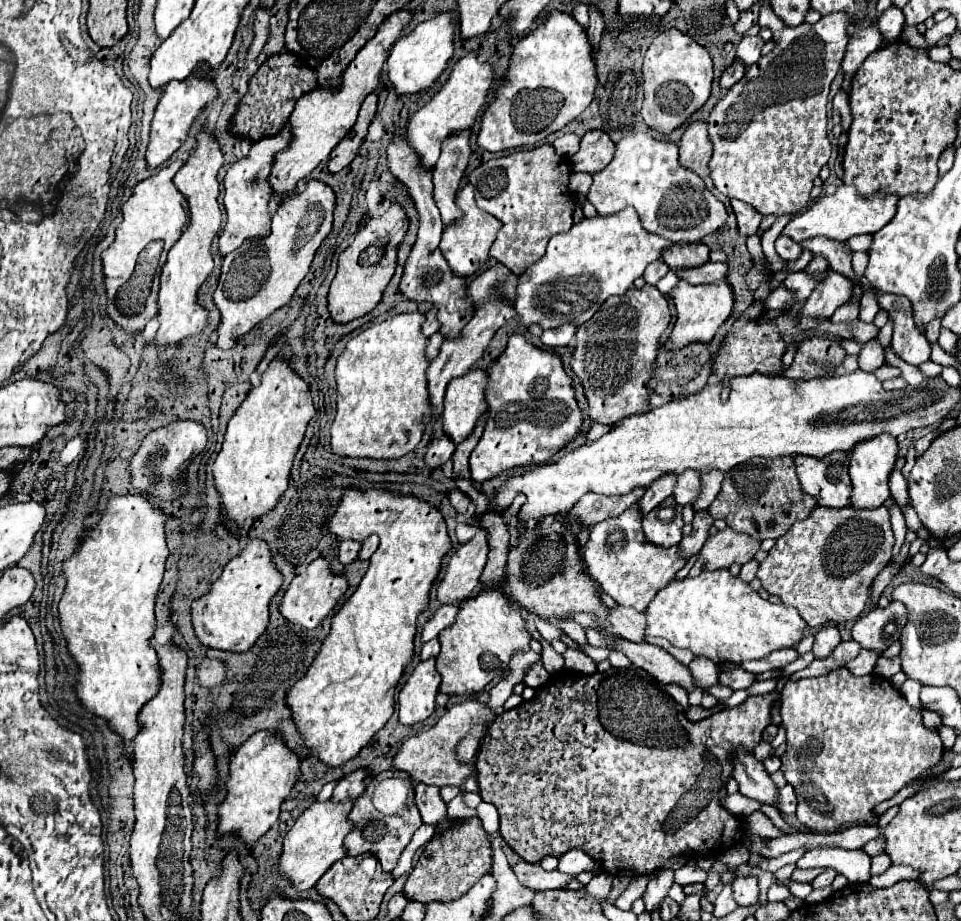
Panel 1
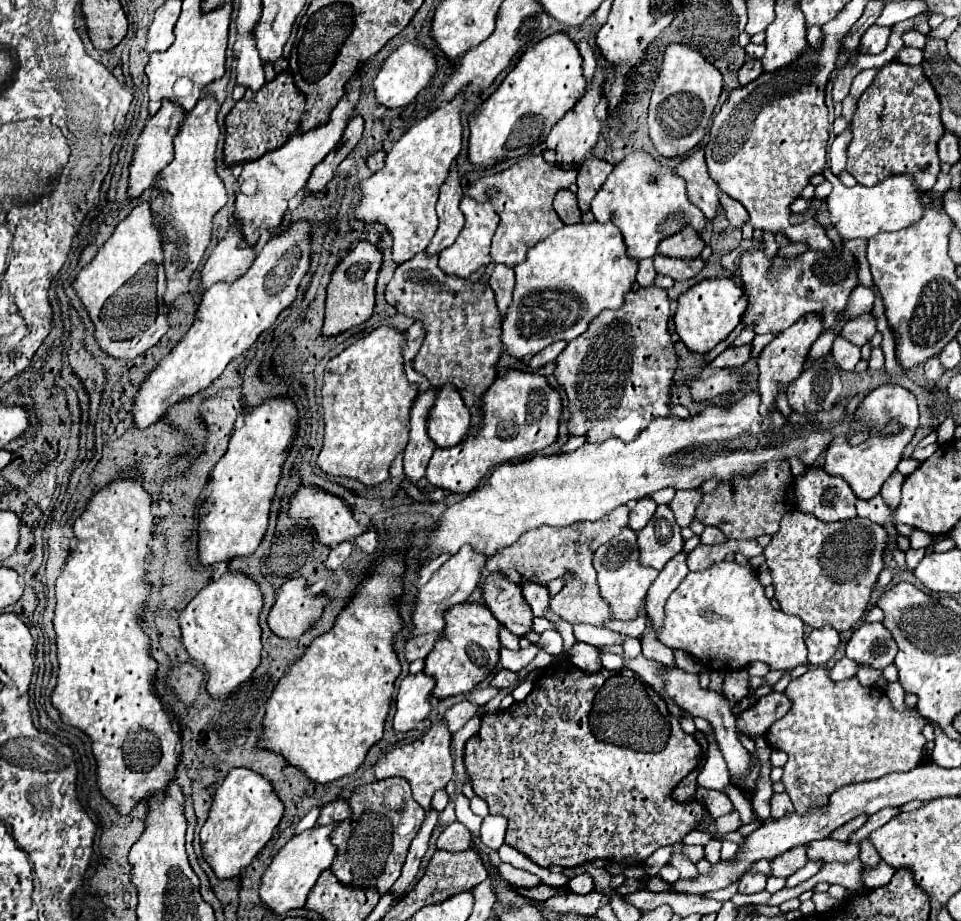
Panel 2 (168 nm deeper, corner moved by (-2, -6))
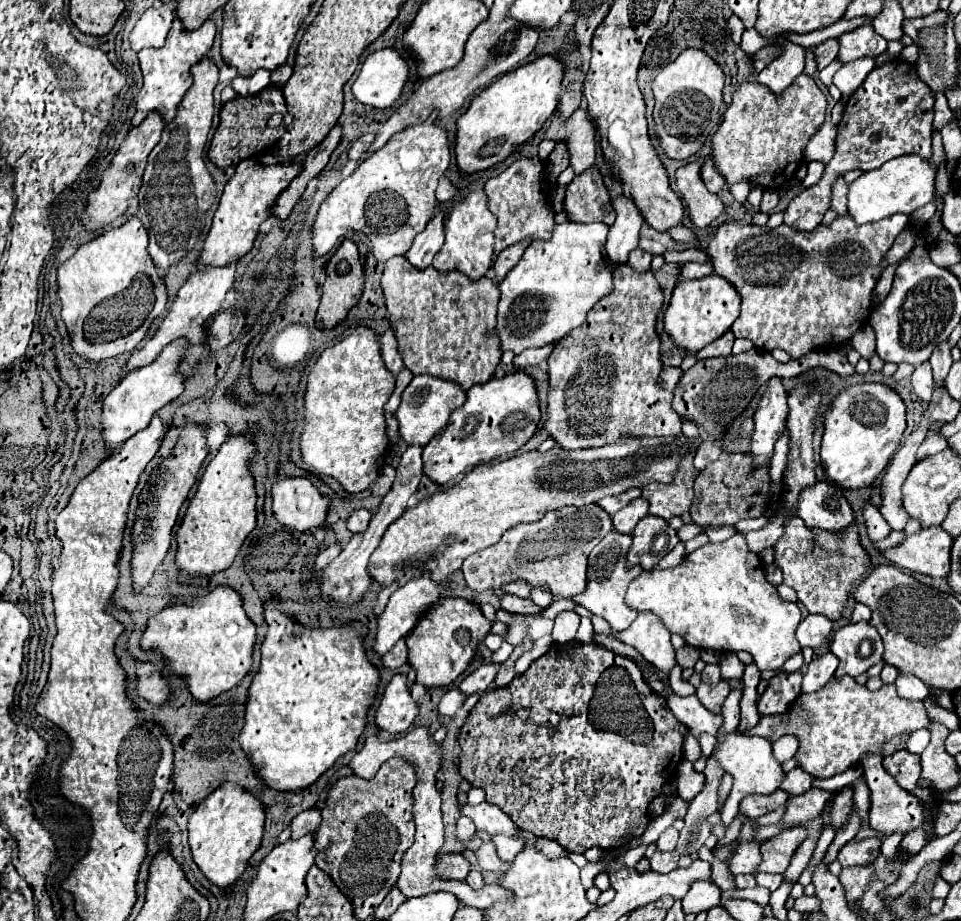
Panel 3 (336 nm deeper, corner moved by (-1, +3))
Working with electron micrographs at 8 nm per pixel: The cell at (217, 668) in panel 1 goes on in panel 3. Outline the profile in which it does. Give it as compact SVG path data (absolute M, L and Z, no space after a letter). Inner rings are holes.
M141 663L137 665L135 669L135 675L137 675L137 695L143 697L145 701L153 703L153 705L161 705L167 695L169 695L169 685L167 681L161 677L159 669L151 663Z

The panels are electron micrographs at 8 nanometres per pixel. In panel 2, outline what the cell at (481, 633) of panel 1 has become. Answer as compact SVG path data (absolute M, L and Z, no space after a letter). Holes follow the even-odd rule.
M464 602L456 604L446 612L444 636L426 656L426 666L424 666L424 672L436 678L436 688L432 692L436 698L442 700L448 696L466 694L496 672L502 648L498 636L500 626L502 624L496 620L496 616L492 616L492 612L488 612L488 608L482 604Z

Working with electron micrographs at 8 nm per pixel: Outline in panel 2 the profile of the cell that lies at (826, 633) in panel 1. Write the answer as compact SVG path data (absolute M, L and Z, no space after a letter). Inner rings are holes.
M818 628L812 630L812 634L806 638L806 646L808 646L808 662L810 664L824 664L832 658L832 654L836 652L840 644L838 632L834 628Z

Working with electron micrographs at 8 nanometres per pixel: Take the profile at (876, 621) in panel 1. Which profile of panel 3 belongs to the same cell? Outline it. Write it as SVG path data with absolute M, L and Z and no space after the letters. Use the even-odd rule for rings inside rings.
M867 621L839 627L827 649L839 657L839 667L835 671L837 679L843 675L857 677L883 659L883 641Z

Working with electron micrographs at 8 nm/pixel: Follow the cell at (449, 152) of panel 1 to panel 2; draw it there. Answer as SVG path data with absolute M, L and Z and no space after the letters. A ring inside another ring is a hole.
M454 162L450 166L446 184L440 188L440 198L436 204L440 224L432 242L426 248L430 254L436 254L448 248L464 228L464 214L460 214L460 198L462 198L462 186L458 178L458 166Z

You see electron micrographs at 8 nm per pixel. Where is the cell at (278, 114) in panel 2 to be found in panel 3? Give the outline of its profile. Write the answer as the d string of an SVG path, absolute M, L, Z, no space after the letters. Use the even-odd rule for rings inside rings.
M267 87L259 95L237 97L235 101L225 103L223 109L221 109L221 123L219 123L219 127L217 127L217 131L211 139L207 157L219 169L225 169L225 167L237 167L241 161L251 159L253 155L261 153L267 147L273 147L273 143L277 143L279 135L283 135L283 131L285 131L285 123L281 123L275 129L267 127L267 121L273 113L281 113L283 119L287 119L287 115L289 115L283 93L277 87Z

